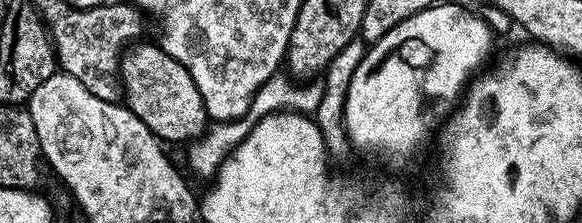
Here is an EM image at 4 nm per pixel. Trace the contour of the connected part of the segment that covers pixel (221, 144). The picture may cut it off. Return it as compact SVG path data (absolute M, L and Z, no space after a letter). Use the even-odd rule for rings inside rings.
M277 73L267 79L258 89L258 93L251 99L250 105L247 107L246 113L238 118L232 119L231 122L211 124L209 128L197 140L193 140L187 146L186 157L189 169L198 177L211 180L220 164L231 155L232 151L240 144L246 136L249 135L250 129L258 123L258 121L268 115L272 115L276 111L296 111L300 114L312 115L323 99L323 80L314 79L310 82L297 85L293 80L284 73Z

